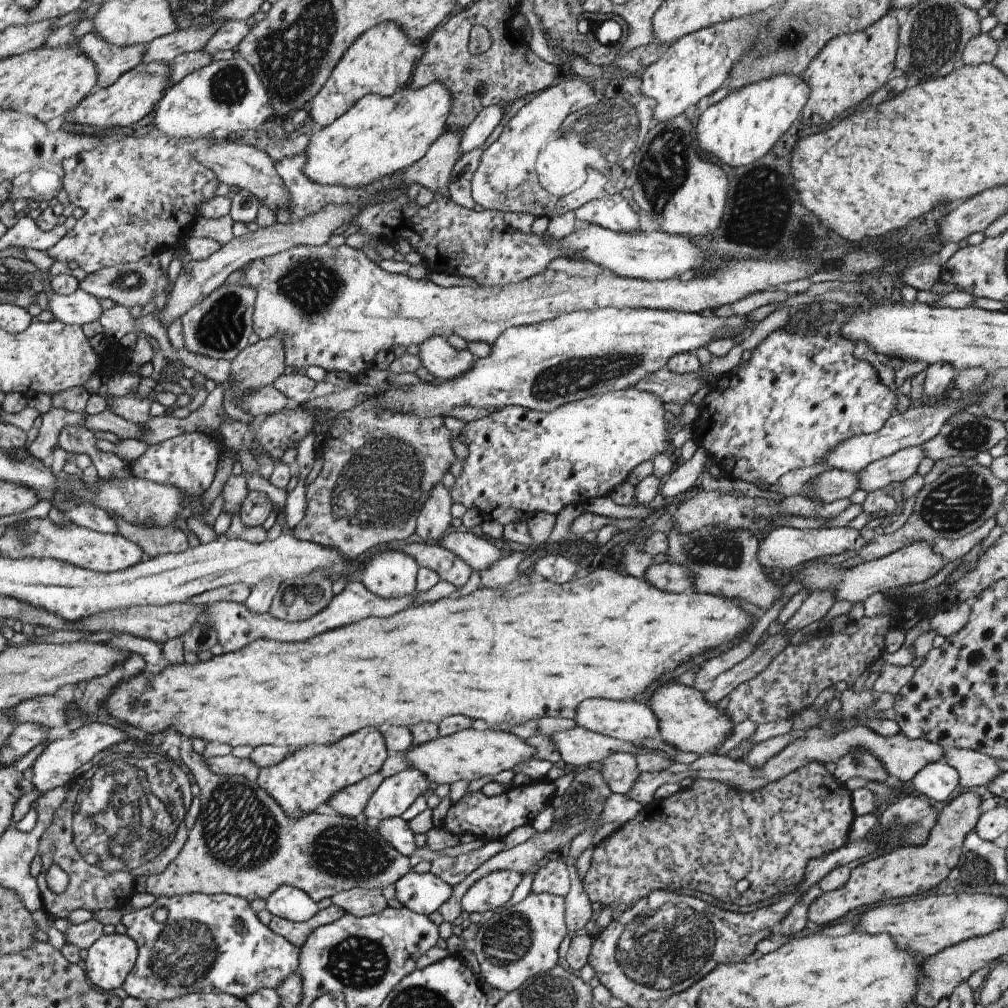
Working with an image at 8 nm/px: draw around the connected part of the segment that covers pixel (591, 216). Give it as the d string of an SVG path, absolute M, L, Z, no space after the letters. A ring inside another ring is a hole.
M621 195L592 200L575 211L576 219L589 224L598 224L614 232L642 232L640 213L634 213Z

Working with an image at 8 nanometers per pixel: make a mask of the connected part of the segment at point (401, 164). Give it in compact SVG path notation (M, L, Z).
M438 82L428 84L428 86L418 89L411 88L410 85L404 88L398 88L398 92L396 92L394 96L386 97L374 94L364 96L364 98L358 100L357 104L354 104L353 108L350 108L343 116L334 120L332 124L314 130L308 143L303 145L304 154L306 154L304 162L306 162L306 164L303 165L302 170L307 178L310 178L310 180L316 182L318 185L340 184L340 186L344 188L366 188L370 186L370 184L374 184L374 180L382 180L384 176L392 176L394 172L409 168L412 164L421 160L426 155L426 152L428 152L428 148L430 148L430 146L432 146L432 144L434 144L434 142L436 142L436 140L447 130L446 122L450 115L450 108L452 108L452 94L450 94L450 90L448 90L444 84L438 84Z

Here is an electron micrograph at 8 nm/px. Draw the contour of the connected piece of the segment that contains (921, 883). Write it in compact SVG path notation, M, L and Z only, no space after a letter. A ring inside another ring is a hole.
M979 790L966 792L950 803L942 806L938 822L934 824L929 839L924 845L902 846L887 851L882 856L876 856L864 864L851 870L848 882L837 890L823 893L809 906L808 919L816 924L830 924L842 919L849 912L884 902L893 898L916 896L930 889L937 888L949 875L958 858L962 855L964 838L975 831L978 818L981 816L982 798Z

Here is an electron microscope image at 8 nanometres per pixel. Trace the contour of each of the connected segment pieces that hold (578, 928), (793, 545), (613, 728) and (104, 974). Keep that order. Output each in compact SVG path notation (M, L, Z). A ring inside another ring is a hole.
M574 872L572 888L565 897L565 924L570 935L583 933L584 928L594 914L595 906L586 896L583 890L583 882L578 878L578 872Z
M780 526L767 534L764 540L759 542L757 552L758 562L766 568L796 568L800 564L818 561L818 558L839 555L846 550L859 553L868 542L860 535L857 529L849 527L820 528L818 530L797 530Z
M594 698L594 700L584 700L576 712L577 726L581 728L610 736L619 740L628 740L630 743L636 743L646 738L653 738L660 732L660 724L656 714L650 710L646 704L642 702L629 701L614 701L600 700L600 698Z
M115 933L98 938L81 965L94 987L104 992L120 993L137 957L136 942L126 934Z

